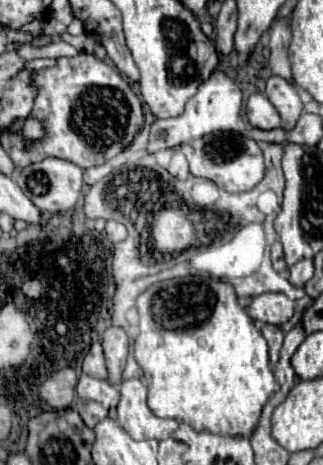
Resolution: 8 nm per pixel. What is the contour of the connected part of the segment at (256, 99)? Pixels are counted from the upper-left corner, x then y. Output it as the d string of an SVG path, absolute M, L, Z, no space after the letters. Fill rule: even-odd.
M262 93L250 95L250 99L246 103L246 117L248 117L248 123L252 127L256 127L256 129L268 131L268 129L280 127L280 115L278 115L278 111L268 101L268 97L262 95Z

